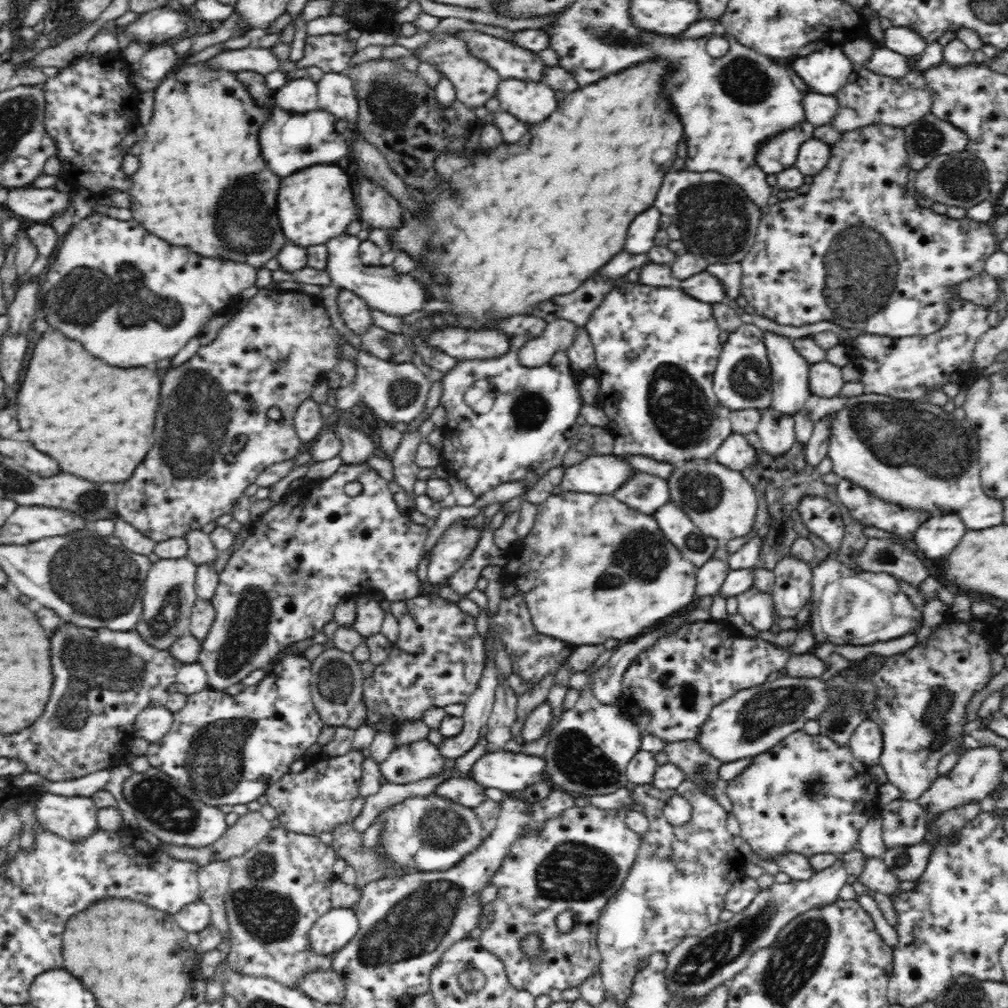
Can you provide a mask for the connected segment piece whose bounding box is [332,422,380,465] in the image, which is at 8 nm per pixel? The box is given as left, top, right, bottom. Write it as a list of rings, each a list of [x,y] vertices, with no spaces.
[[[338,422],[333,432],[340,437],[340,458],[344,464],[362,464],[372,456],[380,456],[376,444],[370,436],[356,431],[346,425]]]

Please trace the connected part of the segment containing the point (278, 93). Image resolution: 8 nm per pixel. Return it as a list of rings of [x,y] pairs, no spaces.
[[[289,80],[274,92],[274,104],[290,113],[306,113],[318,109],[317,84],[313,80]]]

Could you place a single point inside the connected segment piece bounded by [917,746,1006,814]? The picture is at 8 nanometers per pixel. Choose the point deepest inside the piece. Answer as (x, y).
(978, 771)

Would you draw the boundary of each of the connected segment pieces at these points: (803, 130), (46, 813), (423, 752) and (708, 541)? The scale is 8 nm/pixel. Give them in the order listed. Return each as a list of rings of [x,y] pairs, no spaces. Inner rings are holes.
[[[808,120],[793,124],[792,128],[778,132],[764,140],[758,148],[756,164],[767,174],[778,174],[796,164],[801,144],[813,138],[815,126]]]
[[[44,794],[36,802],[35,818],[48,831],[66,839],[82,839],[99,828],[97,806],[83,795]]]
[[[428,739],[398,746],[378,764],[382,775],[392,784],[410,784],[438,776],[444,770],[445,756]]]
[[[666,503],[654,512],[664,536],[676,546],[686,561],[700,569],[720,545],[716,538],[704,534],[691,518],[674,503]]]

